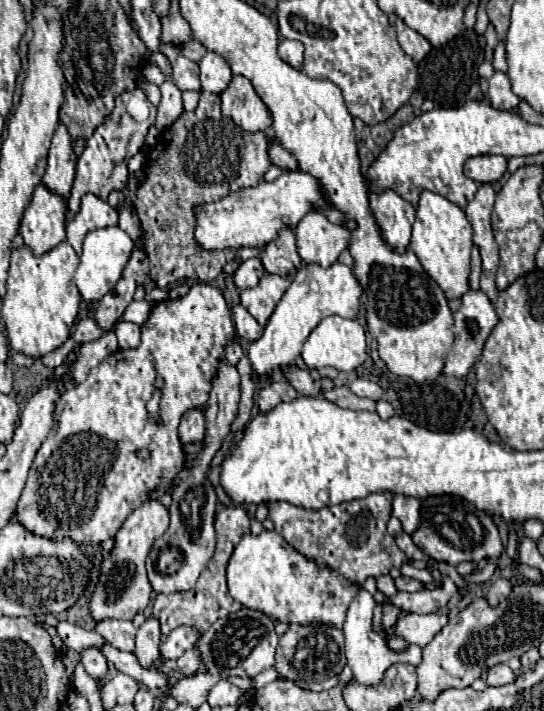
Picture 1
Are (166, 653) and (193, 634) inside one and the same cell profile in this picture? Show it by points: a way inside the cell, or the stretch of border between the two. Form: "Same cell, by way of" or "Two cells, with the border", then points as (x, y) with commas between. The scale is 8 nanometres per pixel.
Same cell, by way of (170, 645), (183, 629)

